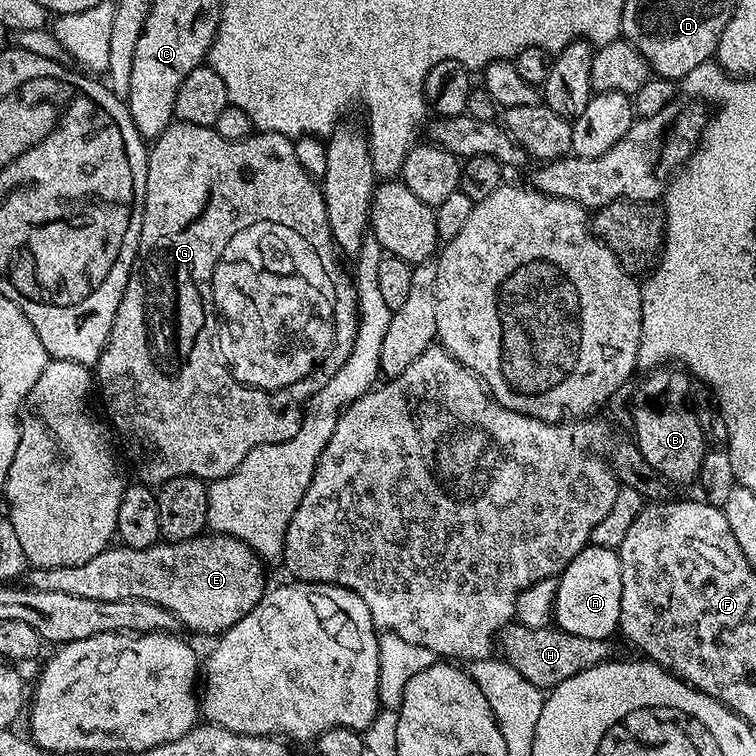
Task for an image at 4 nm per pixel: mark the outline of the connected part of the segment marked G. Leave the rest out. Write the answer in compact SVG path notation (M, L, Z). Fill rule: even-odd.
M173 122L169 124L167 130L161 136L157 136L155 140L151 141L148 150L148 169L146 170L146 198L144 199L144 213L142 214L142 234L140 235L140 245L136 251L136 263L132 266L132 274L126 282L126 290L118 302L118 310L114 314L114 326L108 335L108 347L100 356L99 362L94 365L94 380L98 385L98 396L100 392L101 398L104 399L104 408L108 411L108 416L112 419L112 424L116 427L121 442L124 443L124 452L132 459L132 468L136 471L135 479L137 481L149 486L159 486L167 480L173 480L179 476L197 476L198 479L205 482L221 480L223 476L230 475L242 463L246 454L250 454L250 450L254 450L263 444L286 442L290 438L294 438L294 434L298 434L298 430L302 426L302 422L296 422L296 418L298 418L296 408L298 406L286 406L286 410L284 410L284 404L292 404L292 402L302 404L302 398L306 398L306 394L312 396L318 394L318 390L322 390L322 386L326 386L326 382L330 382L330 378L334 378L334 374L338 374L338 366L342 366L346 362L346 358L350 358L350 350L354 350L356 328L360 322L360 308L353 277L349 273L348 276L344 273L344 268L340 265L339 259L341 260L341 257L338 255L336 243L332 241L332 235L330 234L330 222L326 218L326 202L324 201L321 185L313 180L312 175L306 170L302 170L302 162L298 162L298 158L294 154L294 143L289 137L273 132L257 131L241 140L227 140L216 132L215 127L207 128L206 126ZM258 218L276 220L276 226L292 228L290 232L294 232L296 236L300 236L304 240L304 244L308 246L308 250L314 256L314 262L318 262L320 280L324 284L328 284L330 308L332 308L334 322L336 322L336 330L334 330L334 338L332 338L332 346L330 346L332 350L330 350L330 356L326 358L326 362L322 366L322 372L318 372L316 378L308 378L308 384L302 382L300 386L292 388L286 396L278 396L276 402L270 402L270 404L268 404L266 396L262 396L258 392L252 392L252 394L248 392L250 388L268 390L266 386L240 382L230 372L230 368L222 368L210 356L208 334L204 334L204 332L200 334L194 320L190 320L190 324L186 326L186 318L202 318L204 320L204 312L202 312L202 306L200 306L202 300L200 300L198 294L200 294L202 288L206 290L210 268L212 268L214 260L220 260L220 250L226 250L226 242L230 242L230 236L236 230L240 230L242 226L246 226L246 224L250 224L252 220L258 220Z

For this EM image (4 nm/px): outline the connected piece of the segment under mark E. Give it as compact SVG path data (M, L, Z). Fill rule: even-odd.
M201 534L177 544L157 542L149 548L125 548L109 546L94 554L90 562L78 566L54 566L53 568L29 567L26 572L27 587L34 590L54 590L58 594L78 594L78 598L98 598L98 602L115 600L149 600L176 615L177 621L192 632L205 632L211 638L219 637L234 622L241 620L266 591L264 584L265 561L260 559L246 542L233 536Z

